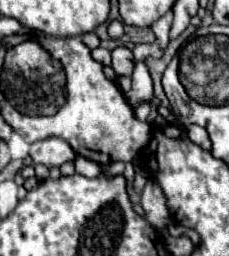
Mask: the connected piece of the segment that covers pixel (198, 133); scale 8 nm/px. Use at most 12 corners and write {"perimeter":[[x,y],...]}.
{"perimeter":[[200,125],[188,127],[188,137],[204,151],[212,149],[210,137]]}

